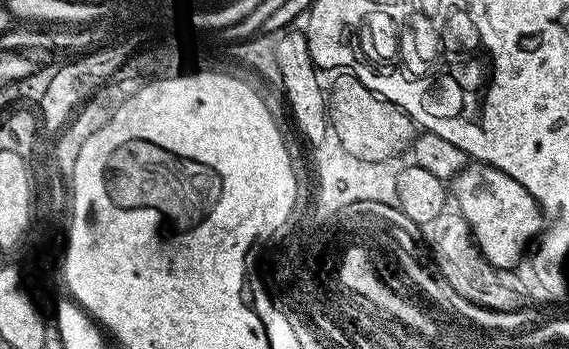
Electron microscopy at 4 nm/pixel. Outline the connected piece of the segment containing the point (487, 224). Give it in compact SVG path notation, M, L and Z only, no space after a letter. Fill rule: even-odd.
M468 164L453 179L453 202L459 213L465 216L479 251L498 270L518 267L527 245L540 237L545 226L545 215L534 196L521 184L517 184L513 176L486 164Z

